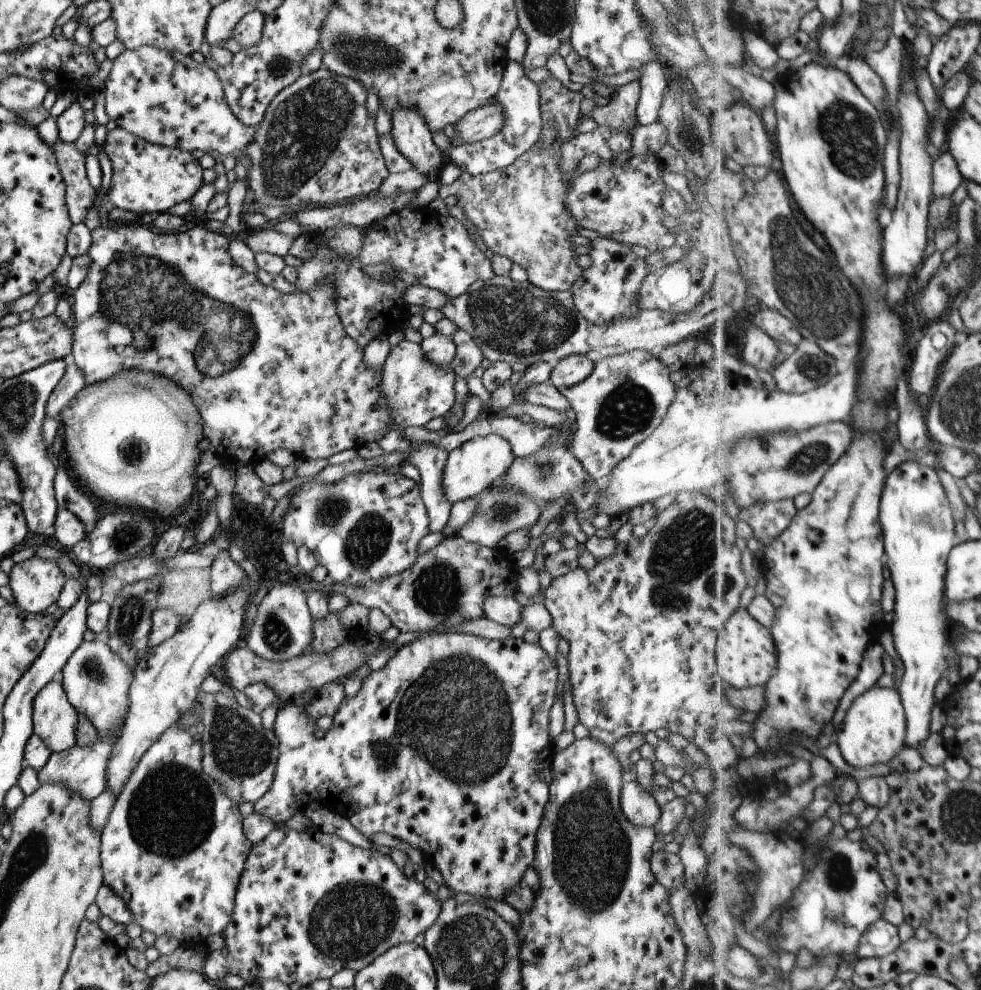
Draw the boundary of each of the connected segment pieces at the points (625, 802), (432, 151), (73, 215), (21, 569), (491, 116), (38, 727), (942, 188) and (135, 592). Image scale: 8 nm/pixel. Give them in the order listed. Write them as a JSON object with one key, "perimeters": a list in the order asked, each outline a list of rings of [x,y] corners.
{"perimeters":[[[[631,780],[623,782],[620,790],[620,807],[631,826],[654,828],[659,820],[660,808],[651,792]]],[[[399,106],[390,114],[390,121],[390,135],[395,148],[413,164],[413,169],[419,174],[426,179],[437,179],[447,162],[446,154],[433,144],[423,118],[407,106]]],[[[58,137],[53,142],[52,150],[65,186],[65,206],[69,220],[72,224],[81,224],[96,196],[96,190],[86,177],[86,154],[81,154],[75,144],[63,144]]],[[[34,556],[13,564],[8,585],[14,604],[29,614],[41,613],[57,600],[65,576],[54,560]]],[[[486,104],[468,112],[453,125],[453,136],[448,138],[452,147],[473,144],[497,134],[505,122],[501,104]]],[[[60,677],[51,679],[33,697],[32,734],[51,750],[65,752],[75,743],[77,712],[65,696]]],[[[951,150],[940,154],[933,164],[933,199],[951,196],[964,180],[959,162],[951,154]]],[[[151,579],[137,580],[137,582],[128,583],[123,586],[113,602],[111,602],[108,621],[107,621],[107,638],[109,642],[106,644],[111,652],[115,652],[125,664],[127,668],[134,669],[135,658],[141,658],[143,652],[147,652],[147,638],[149,638],[149,630],[151,629],[151,614],[155,610],[155,600],[157,600],[157,588],[159,582]]]]}

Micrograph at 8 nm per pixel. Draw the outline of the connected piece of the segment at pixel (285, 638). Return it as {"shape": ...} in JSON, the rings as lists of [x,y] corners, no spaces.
{"shape":[[[276,581],[259,602],[253,624],[247,632],[246,639],[242,640],[242,644],[249,648],[257,658],[263,658],[269,662],[285,662],[307,652],[313,638],[311,628],[313,628],[313,619],[306,605],[303,590],[290,582]]]}

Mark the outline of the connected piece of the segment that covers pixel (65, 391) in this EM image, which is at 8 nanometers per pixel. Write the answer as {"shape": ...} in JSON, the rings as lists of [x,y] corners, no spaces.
{"shape":[[[74,363],[66,365],[63,376],[59,378],[57,384],[51,390],[49,398],[45,404],[45,417],[58,418],[59,412],[61,412],[63,406],[83,388],[85,382],[83,382],[83,374],[77,370],[77,366]]]}

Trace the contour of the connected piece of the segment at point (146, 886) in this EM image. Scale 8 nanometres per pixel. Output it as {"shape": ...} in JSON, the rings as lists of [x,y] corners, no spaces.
{"shape":[[[177,722],[171,728],[167,728],[145,750],[143,756],[139,758],[139,762],[129,774],[127,782],[121,787],[121,792],[117,794],[114,800],[109,816],[107,816],[107,822],[105,822],[100,835],[99,853],[103,884],[111,888],[111,892],[115,892],[115,896],[119,896],[125,902],[125,906],[131,910],[133,922],[140,926],[142,931],[151,932],[156,937],[167,934],[167,936],[175,938],[182,946],[192,946],[196,943],[202,945],[203,941],[207,940],[209,936],[213,936],[213,934],[221,935],[225,924],[231,918],[235,902],[235,888],[237,888],[238,878],[243,872],[245,859],[251,848],[249,840],[245,838],[242,831],[242,818],[239,810],[237,810],[237,804],[223,792],[222,788],[219,788],[219,784],[215,784],[215,781],[211,780],[201,770],[201,743],[193,740],[191,736],[191,727],[188,729],[187,726]]]}

